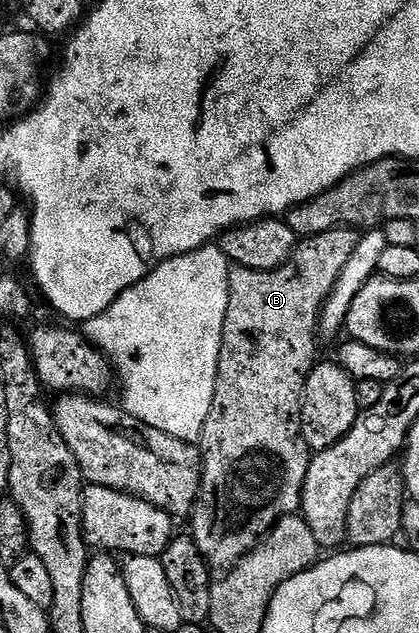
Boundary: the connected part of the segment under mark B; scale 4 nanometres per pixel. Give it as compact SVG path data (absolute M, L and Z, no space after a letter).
M337 226L329 232L321 232L312 238L302 239L296 245L293 261L276 270L250 270L244 266L232 265L229 272L229 308L225 312L225 328L221 340L221 356L217 364L217 384L213 392L213 408L209 408L209 416L205 416L203 431L198 440L198 447L203 455L203 475L199 481L199 498L196 500L193 513L190 515L190 537L194 538L197 548L207 565L215 572L226 572L237 565L246 554L251 553L264 538L267 537L282 518L296 513L303 504L303 485L305 476L309 472L309 464L313 452L307 447L307 441L303 439L303 421L301 420L301 408L303 407L303 386L307 383L307 377L311 375L311 367L316 365L315 358L315 334L319 330L319 317L323 315L323 305L333 292L337 284L337 276L349 264L349 256L353 256L361 237L358 229L350 226Z

